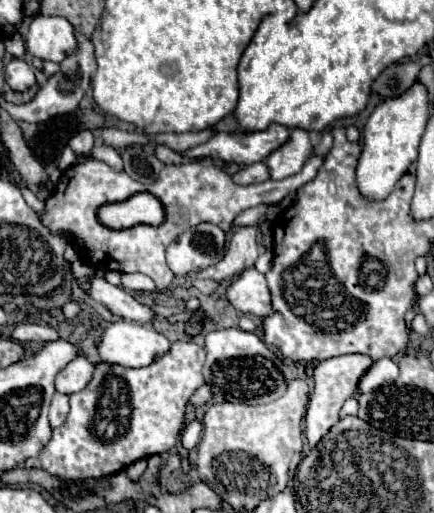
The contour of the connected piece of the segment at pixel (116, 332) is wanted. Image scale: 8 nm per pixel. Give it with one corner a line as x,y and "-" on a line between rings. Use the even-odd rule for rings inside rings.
119,318
103,330
97,342
97,354
109,364
141,368
165,354
169,346
171,342
153,328

